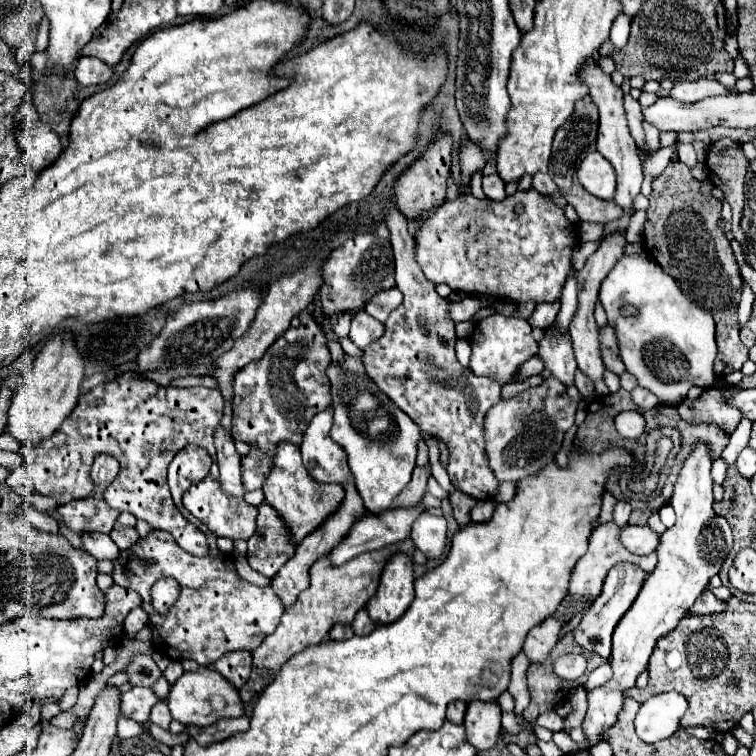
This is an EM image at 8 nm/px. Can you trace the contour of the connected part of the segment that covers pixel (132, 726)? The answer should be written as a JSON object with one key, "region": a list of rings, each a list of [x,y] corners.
{"region":[[[119,714],[117,721],[117,735],[122,739],[131,738],[134,736],[139,736],[142,732],[148,731],[144,729],[141,724],[125,718]]]}

